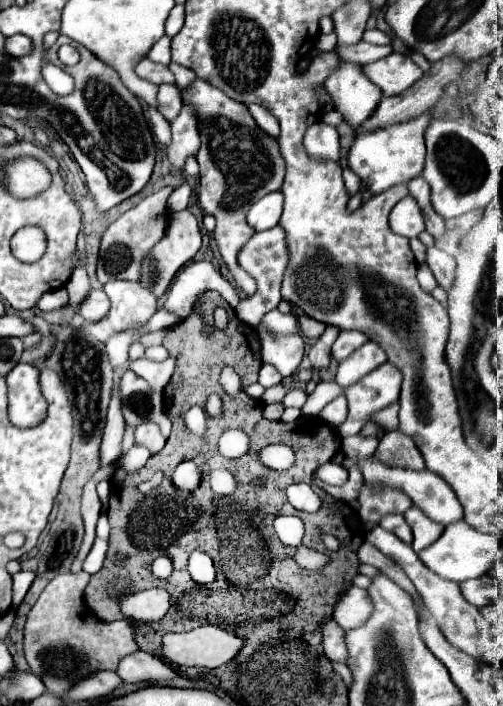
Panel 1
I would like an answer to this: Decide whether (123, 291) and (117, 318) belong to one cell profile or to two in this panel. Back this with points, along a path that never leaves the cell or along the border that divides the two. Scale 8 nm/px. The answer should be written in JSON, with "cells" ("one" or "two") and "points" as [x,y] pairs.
{"cells":"one","points":[[124,305]]}

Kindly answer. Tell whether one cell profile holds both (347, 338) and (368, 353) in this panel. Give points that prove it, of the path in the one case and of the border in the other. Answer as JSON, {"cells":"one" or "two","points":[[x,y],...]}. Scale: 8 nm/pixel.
{"cells":"two","points":[[339,363],[345,360],[345,358],[348,358],[355,350],[358,350],[361,346],[363,346],[363,344],[366,344],[370,341]]}

